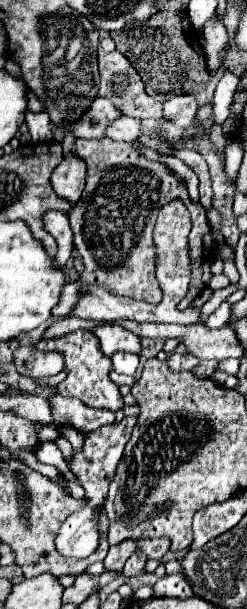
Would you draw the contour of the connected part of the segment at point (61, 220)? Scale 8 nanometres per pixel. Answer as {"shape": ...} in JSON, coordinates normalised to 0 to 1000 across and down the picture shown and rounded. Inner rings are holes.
{"shape":[[[194,346],[178,350],[170,356],[170,366],[178,366],[178,376],[227,392],[235,399],[235,419],[227,419],[227,438],[235,435],[267,435],[283,419],[291,419],[291,409],[300,409],[300,399],[291,399],[291,376],[275,369],[275,353],[251,350],[251,346]]]}

